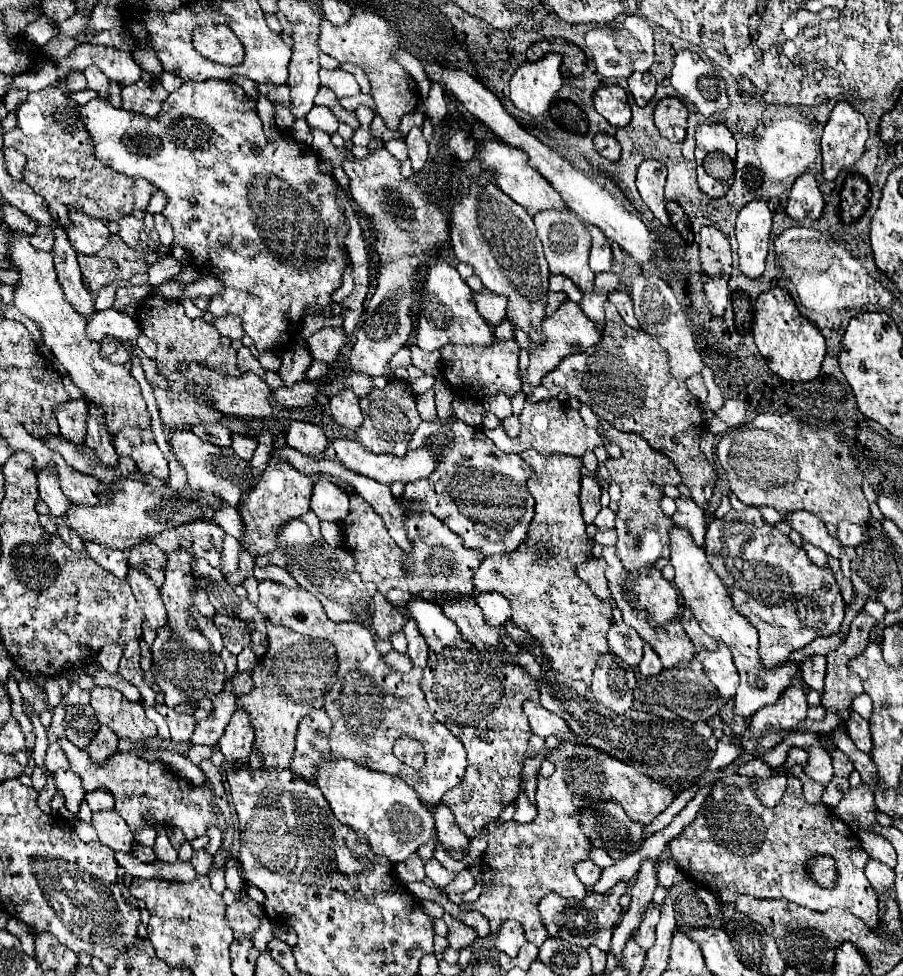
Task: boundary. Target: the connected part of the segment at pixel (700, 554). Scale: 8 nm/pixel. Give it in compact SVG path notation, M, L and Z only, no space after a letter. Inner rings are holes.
M674 526L670 530L670 540L672 540L672 544L670 544L672 546L670 564L674 566L674 572L676 572L674 584L680 590L682 598L684 598L684 604L692 608L692 612L694 612L696 620L700 622L702 630L708 636L712 636L714 640L722 640L734 656L734 664L736 664L738 674L740 674L740 686L738 686L736 696L734 696L734 702L736 702L734 712L738 716L752 716L762 706L776 704L780 700L782 692L786 688L790 688L794 682L798 682L804 688L804 692L808 692L810 688L806 686L798 664L788 662L788 660L782 662L780 666L774 666L774 668L766 668L762 664L762 658L758 654L758 632L754 630L754 626L750 626L750 622L746 622L746 618L742 618L734 610L728 590L724 588L722 580L716 578L716 574L712 572L712 568L706 560L704 548L694 544L690 532Z

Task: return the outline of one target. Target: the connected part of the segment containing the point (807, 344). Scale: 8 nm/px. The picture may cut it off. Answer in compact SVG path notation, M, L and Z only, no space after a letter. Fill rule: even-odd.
M770 288L754 300L754 340L760 354L768 360L770 370L780 378L808 382L818 376L826 354L824 336L816 324L798 312L798 306L786 288Z

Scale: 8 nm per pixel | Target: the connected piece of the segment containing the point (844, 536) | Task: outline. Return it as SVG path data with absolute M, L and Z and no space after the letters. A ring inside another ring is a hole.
M840 522L838 524L838 540L842 542L842 546L858 546L864 540L864 530L858 524L850 524L850 522Z

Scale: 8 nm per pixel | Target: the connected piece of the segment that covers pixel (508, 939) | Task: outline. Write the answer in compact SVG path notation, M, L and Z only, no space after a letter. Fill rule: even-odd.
M506 922L506 926L502 926L498 938L496 938L496 948L504 954L508 954L510 958L518 956L520 946L526 944L526 936L524 930L518 922Z

